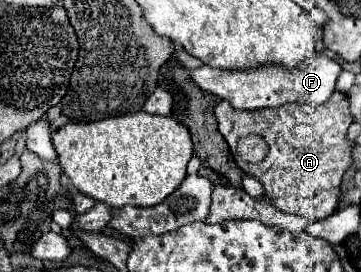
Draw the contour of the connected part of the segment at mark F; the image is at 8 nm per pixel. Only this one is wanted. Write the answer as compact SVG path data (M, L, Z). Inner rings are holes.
M317 55L313 59L301 61L293 69L281 67L281 65L277 67L273 63L267 63L255 69L245 69L245 71L211 69L203 65L201 69L195 69L189 75L203 91L213 93L221 99L227 99L235 109L269 109L269 107L281 107L285 103L307 103L307 105L325 103L335 91L339 73L341 73L341 65L335 59Z

